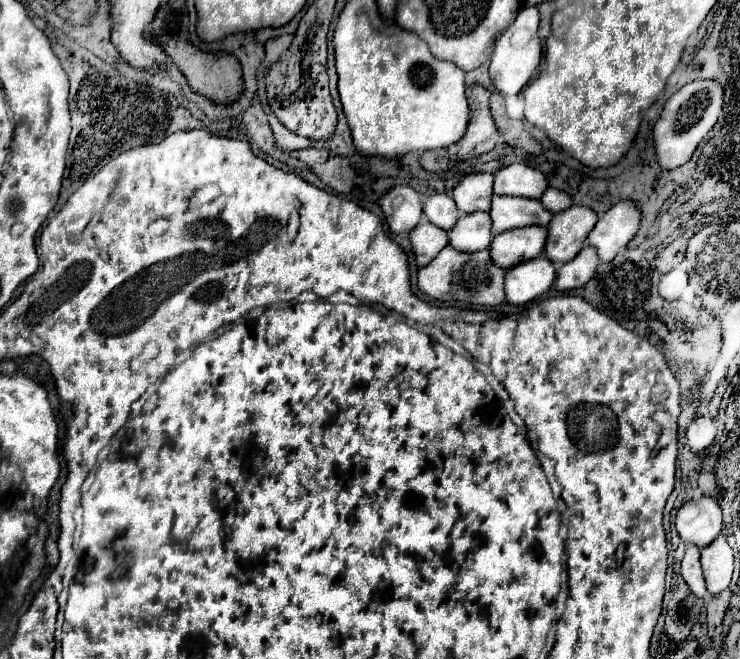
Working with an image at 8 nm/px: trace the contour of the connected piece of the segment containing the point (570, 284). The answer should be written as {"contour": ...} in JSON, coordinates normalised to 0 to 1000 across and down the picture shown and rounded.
{"contour":[[[789,373],[786,382],[776,395],[770,395],[759,407],[754,407],[749,437],[757,443],[786,437],[803,419],[803,413],[808,410],[808,401],[811,401],[808,382],[803,382],[803,376],[797,376],[797,373]]]}

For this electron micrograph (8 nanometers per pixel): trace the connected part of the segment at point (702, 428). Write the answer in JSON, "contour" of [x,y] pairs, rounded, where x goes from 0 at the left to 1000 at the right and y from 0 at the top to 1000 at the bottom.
{"contour":[[[957,631],[941,634],[941,637],[930,646],[930,653],[927,653],[927,671],[930,671],[930,677],[932,677],[935,686],[949,686],[949,683],[954,683],[954,680],[962,674],[965,662],[968,662],[968,643],[965,643],[965,637],[957,634]]]}

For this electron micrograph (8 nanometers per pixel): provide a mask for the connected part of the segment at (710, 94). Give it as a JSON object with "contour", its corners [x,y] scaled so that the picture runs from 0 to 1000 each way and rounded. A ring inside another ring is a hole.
{"contour":[[[938,121],[922,131],[897,161],[892,182],[884,191],[886,234],[895,255],[908,258],[927,249],[943,219],[957,206],[957,200],[970,185],[970,176],[978,161],[978,134],[968,121]]]}

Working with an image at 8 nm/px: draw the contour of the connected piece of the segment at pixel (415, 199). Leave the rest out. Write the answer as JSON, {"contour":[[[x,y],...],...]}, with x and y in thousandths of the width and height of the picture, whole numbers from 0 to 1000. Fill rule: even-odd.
{"contour":[[[532,282],[514,300],[514,316],[524,346],[532,355],[546,355],[562,346],[570,334],[570,303],[557,282]]]}

